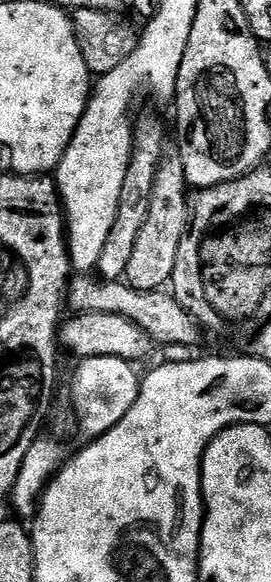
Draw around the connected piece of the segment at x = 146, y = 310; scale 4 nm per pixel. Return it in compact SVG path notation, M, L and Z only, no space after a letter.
M77 273L67 283L67 307L70 312L115 313L130 319L145 330L150 339L161 343L178 343L181 347L193 347L203 336L203 328L192 315L179 305L168 290L136 291L121 279L103 279L89 273Z

